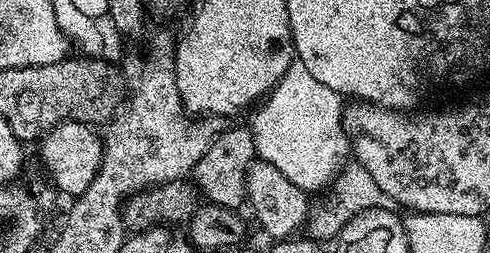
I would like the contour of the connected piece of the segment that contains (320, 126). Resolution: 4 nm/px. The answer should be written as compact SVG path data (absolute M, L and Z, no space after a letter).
M293 61L264 101L252 111L256 157L262 162L275 164L291 184L303 191L328 187L346 165L345 157L349 158L351 154L341 119L342 109L342 95L315 80L315 76L307 72L307 64Z

